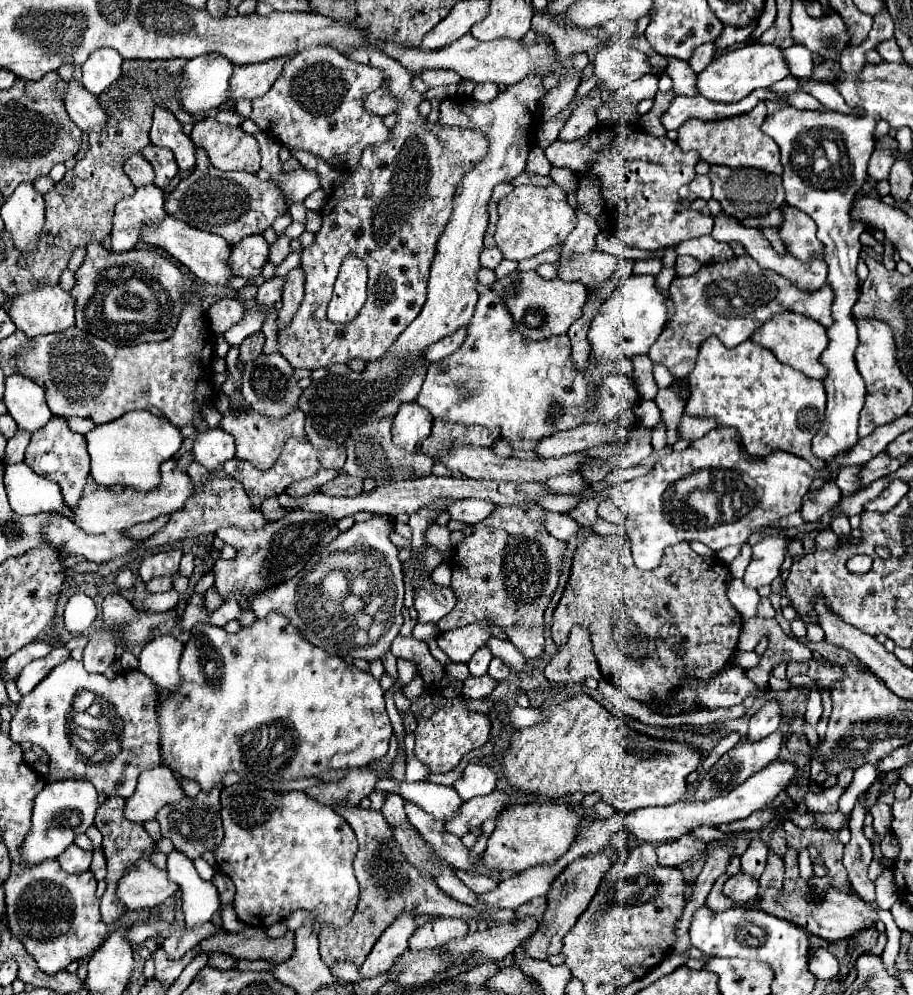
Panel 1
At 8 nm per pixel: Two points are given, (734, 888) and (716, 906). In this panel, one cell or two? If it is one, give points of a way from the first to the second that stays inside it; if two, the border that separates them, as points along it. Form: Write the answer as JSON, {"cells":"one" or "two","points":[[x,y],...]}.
{"cells":"two","points":[[731,876],[729,877],[729,879],[727,879],[727,881],[725,881],[723,893],[725,896],[727,896],[729,900],[734,902],[735,905]]}

